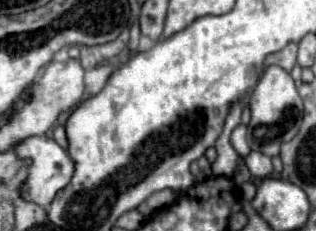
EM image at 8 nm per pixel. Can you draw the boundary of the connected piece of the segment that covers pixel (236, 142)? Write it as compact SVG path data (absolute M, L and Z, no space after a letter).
M240 124L240 126L234 128L234 132L232 132L232 136L230 136L230 142L232 142L234 150L236 150L242 158L250 154L250 148L248 148L248 144L246 144L246 126L244 126L244 124Z

